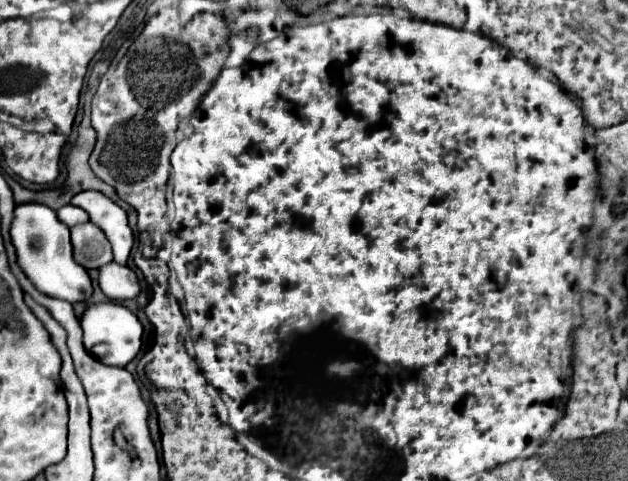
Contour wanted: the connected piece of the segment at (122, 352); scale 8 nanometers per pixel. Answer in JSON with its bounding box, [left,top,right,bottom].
[81,301,143,367]

